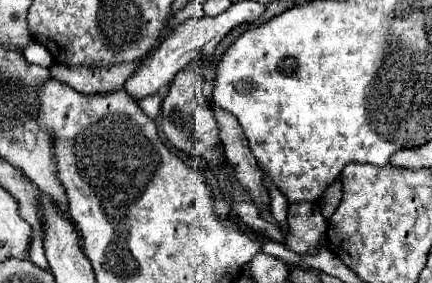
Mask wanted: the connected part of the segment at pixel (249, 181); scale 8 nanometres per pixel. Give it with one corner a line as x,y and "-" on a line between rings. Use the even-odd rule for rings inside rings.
211,102
211,108
213,108
215,120
219,124
219,140
225,146
225,158
233,166
233,170
237,172
237,180
247,190
251,190
255,204
267,204
269,206
269,196
267,196
267,190
261,182
263,172
257,166
255,156
251,154
247,138
243,136
243,128
239,126
235,116
217,108
213,102

